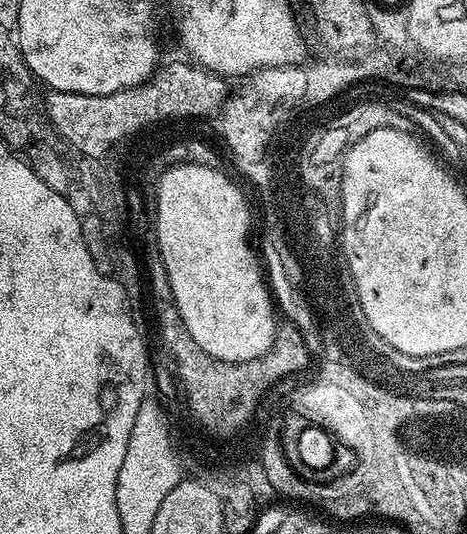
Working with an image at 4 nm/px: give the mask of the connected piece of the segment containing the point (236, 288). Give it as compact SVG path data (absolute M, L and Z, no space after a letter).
M170 164L172 173L163 175L161 178L161 220L155 226L155 240L157 249L161 252L163 263L167 267L167 279L169 286L173 292L173 301L177 305L179 315L183 319L185 329L191 335L191 339L195 339L195 343L207 351L207 354L215 359L227 361L245 361L255 359L257 356L264 355L273 343L276 337L276 331L279 326L277 320L273 318L275 313L275 301L271 296L270 286L267 284L266 278L263 276L263 265L259 260L258 254L249 246L249 205L245 202L245 197L241 194L241 189L236 185L238 183L232 176L220 174L218 172L209 172L200 168L186 167L178 169L175 164Z

